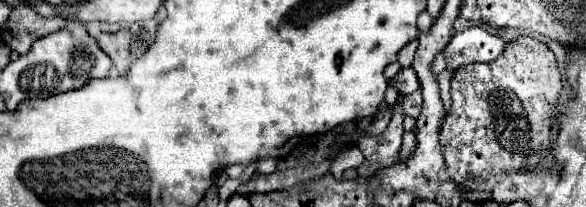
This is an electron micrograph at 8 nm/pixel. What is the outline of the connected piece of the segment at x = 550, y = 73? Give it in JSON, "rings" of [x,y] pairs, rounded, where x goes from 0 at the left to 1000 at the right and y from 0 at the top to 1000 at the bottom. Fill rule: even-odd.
{"rings":[[[884,174],[881,193],[867,203],[860,261],[833,309],[799,309],[782,329],[768,425],[771,522],[761,551],[751,628],[768,870],[792,908],[799,870],[836,870],[843,850],[884,821],[928,821],[942,725],[939,570],[949,551],[959,435],[962,386],[945,251],[904,174]]]}

